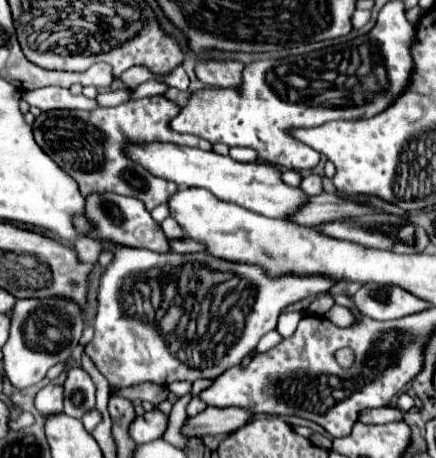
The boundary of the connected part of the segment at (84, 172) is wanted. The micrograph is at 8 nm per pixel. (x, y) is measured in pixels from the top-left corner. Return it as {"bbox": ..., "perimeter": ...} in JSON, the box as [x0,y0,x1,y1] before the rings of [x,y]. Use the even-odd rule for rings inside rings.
{"bbox":[34,96,212,210],"perimeter":[[[150,96],[140,100],[130,100],[116,108],[96,108],[92,112],[84,110],[50,110],[42,112],[34,120],[34,138],[38,146],[62,168],[66,170],[80,186],[84,198],[92,192],[116,192],[122,196],[132,196],[144,202],[148,210],[154,210],[176,192],[176,184],[170,180],[152,176],[148,170],[140,168],[134,160],[128,160],[124,148],[128,144],[142,142],[172,142],[180,146],[196,146],[210,150],[212,144],[204,138],[192,134],[178,134],[170,128],[172,116],[180,112],[180,106],[166,96]],[[98,146],[98,154],[96,148]]]}

